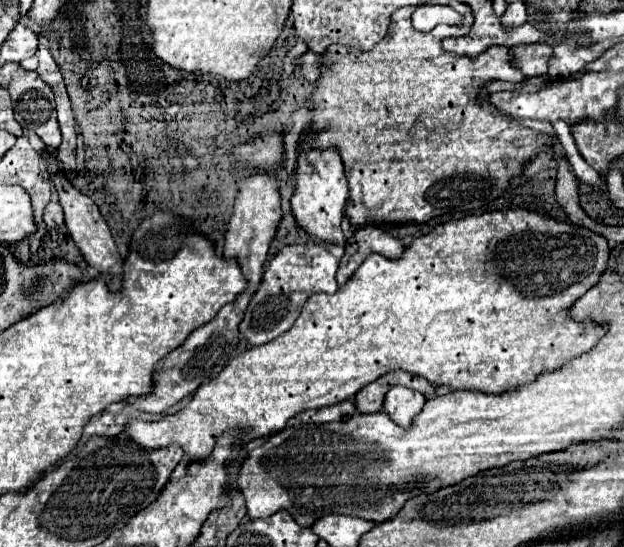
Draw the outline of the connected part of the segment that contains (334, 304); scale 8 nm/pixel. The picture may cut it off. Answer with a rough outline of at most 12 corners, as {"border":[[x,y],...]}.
{"border":[[528,209],[370,255],[146,449],[210,457],[388,371],[502,395],[590,351],[590,229]]}

